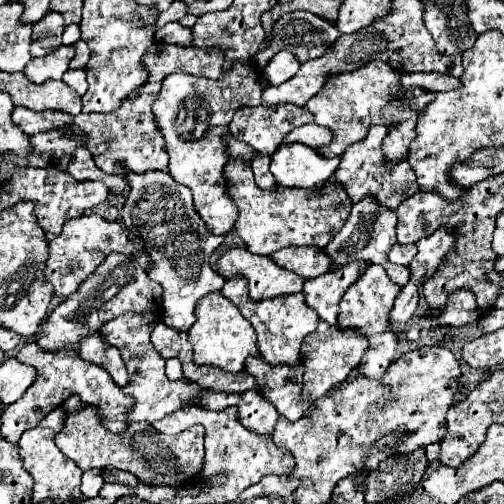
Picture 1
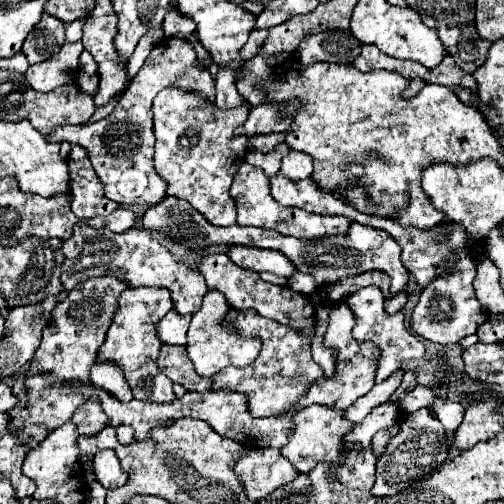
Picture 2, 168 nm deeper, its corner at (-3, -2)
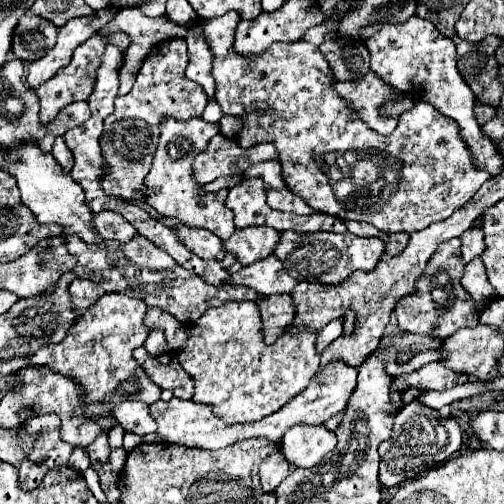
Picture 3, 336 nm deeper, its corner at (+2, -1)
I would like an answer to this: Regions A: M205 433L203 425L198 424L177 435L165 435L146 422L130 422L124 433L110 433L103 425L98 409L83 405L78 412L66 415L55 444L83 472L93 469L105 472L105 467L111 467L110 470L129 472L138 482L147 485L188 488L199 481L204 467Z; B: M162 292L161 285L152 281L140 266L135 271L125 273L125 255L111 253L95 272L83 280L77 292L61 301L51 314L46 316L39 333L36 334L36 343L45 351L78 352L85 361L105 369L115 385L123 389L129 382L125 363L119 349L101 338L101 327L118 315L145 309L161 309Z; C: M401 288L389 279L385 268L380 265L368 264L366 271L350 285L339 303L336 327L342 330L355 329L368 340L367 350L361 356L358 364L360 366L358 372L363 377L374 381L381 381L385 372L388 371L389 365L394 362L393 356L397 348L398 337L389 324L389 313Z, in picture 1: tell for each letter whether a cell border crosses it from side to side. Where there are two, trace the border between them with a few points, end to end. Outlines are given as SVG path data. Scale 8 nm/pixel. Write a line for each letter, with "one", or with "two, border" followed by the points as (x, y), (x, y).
A: one
B: two, border (99, 332), (88, 333), (80, 341), (78, 351)
C: one

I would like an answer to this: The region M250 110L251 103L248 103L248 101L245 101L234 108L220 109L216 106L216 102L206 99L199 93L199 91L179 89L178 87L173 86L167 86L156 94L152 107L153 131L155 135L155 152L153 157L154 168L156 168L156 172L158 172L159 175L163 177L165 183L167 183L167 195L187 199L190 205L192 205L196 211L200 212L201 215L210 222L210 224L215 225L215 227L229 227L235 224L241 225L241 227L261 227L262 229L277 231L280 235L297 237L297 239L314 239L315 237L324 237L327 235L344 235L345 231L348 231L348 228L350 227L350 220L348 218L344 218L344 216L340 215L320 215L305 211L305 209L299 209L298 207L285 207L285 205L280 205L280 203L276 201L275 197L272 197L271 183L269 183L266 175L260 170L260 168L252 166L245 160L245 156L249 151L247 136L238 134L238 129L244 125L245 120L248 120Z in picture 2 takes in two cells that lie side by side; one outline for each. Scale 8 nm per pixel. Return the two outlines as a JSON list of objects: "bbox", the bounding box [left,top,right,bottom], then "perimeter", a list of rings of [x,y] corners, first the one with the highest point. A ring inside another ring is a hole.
[{"bbox":[153,86,251,227],"perimeter":[[[167,86],[156,94],[153,100],[153,131],[155,135],[155,152],[154,152],[154,168],[160,176],[163,177],[165,183],[167,183],[167,195],[181,197],[181,199],[187,199],[190,205],[200,212],[201,215],[210,222],[210,224],[215,225],[215,227],[229,227],[231,225],[237,224],[237,210],[234,200],[232,200],[229,190],[232,184],[234,175],[237,173],[237,168],[240,168],[240,164],[245,160],[245,156],[249,151],[248,139],[246,135],[238,134],[238,129],[244,125],[245,120],[248,120],[249,111],[251,110],[251,103],[245,101],[241,105],[237,105],[234,108],[220,109],[216,106],[216,102],[212,102],[199,91],[179,89],[178,87]]]},{"bbox":[229,160,350,239],"perimeter":[[[244,160],[237,168],[229,190],[236,204],[237,225],[241,227],[254,226],[277,231],[280,235],[297,237],[297,239],[314,239],[327,235],[344,235],[350,227],[350,220],[340,215],[320,215],[299,209],[285,207],[276,201],[271,194],[271,183],[260,168],[252,166]]]}]

